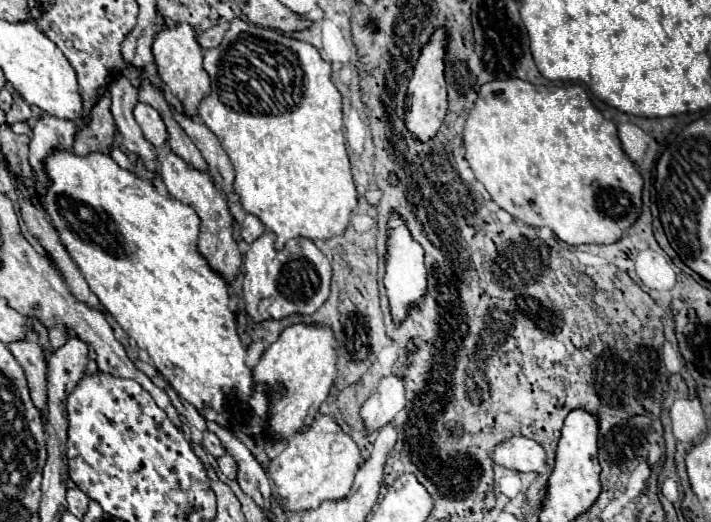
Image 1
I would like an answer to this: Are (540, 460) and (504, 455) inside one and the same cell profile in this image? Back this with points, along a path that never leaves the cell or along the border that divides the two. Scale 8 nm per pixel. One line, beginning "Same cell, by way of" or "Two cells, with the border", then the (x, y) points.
Same cell, by way of (522, 453)

